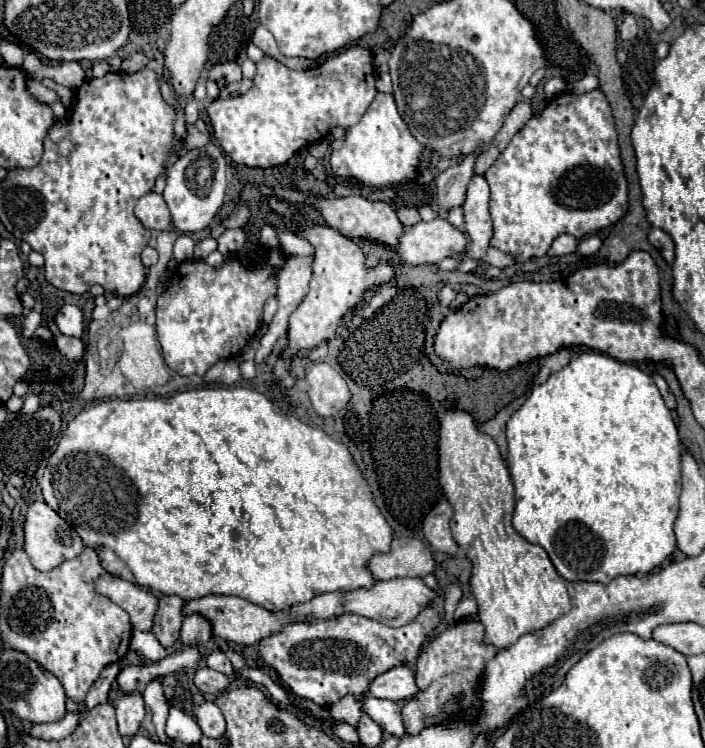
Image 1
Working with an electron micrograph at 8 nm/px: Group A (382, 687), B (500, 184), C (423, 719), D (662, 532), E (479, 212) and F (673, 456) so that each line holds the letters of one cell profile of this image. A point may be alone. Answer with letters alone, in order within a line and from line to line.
A
B
C
D F
E

